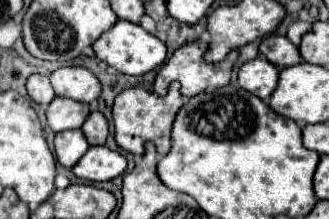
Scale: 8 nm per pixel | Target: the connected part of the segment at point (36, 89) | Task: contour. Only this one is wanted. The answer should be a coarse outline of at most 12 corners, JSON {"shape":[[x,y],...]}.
{"shape":[[32,75],[26,83],[30,99],[48,105],[56,97],[46,75]]}

